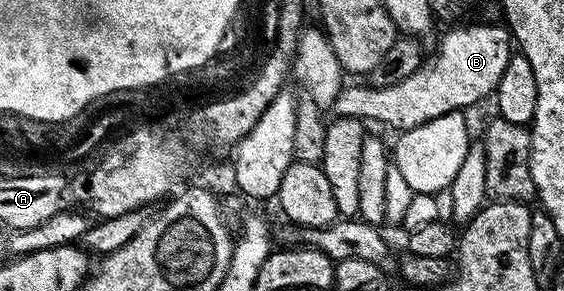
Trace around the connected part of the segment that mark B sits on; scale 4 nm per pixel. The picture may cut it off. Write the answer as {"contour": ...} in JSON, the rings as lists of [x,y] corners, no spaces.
{"contour":[[[495,23],[465,24],[455,25],[446,30],[448,32],[439,45],[437,59],[430,68],[429,65],[422,66],[403,81],[391,86],[375,87],[363,83],[362,85],[349,86],[350,84],[348,84],[342,86],[332,106],[334,114],[340,117],[353,117],[362,121],[373,119],[397,129],[396,131],[405,132],[411,128],[416,128],[417,125],[425,124],[431,119],[436,119],[438,116],[443,116],[445,113],[463,111],[485,97],[490,98],[511,60],[513,37],[510,30],[501,23],[500,25]]]}

